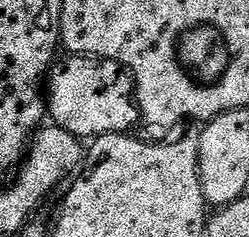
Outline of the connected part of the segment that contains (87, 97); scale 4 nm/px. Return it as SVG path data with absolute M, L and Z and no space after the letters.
M86 55L67 60L71 61L52 68L45 85L50 120L80 139L94 139L106 133L130 134L134 130L131 128L141 121L130 73L115 61L101 61Z

